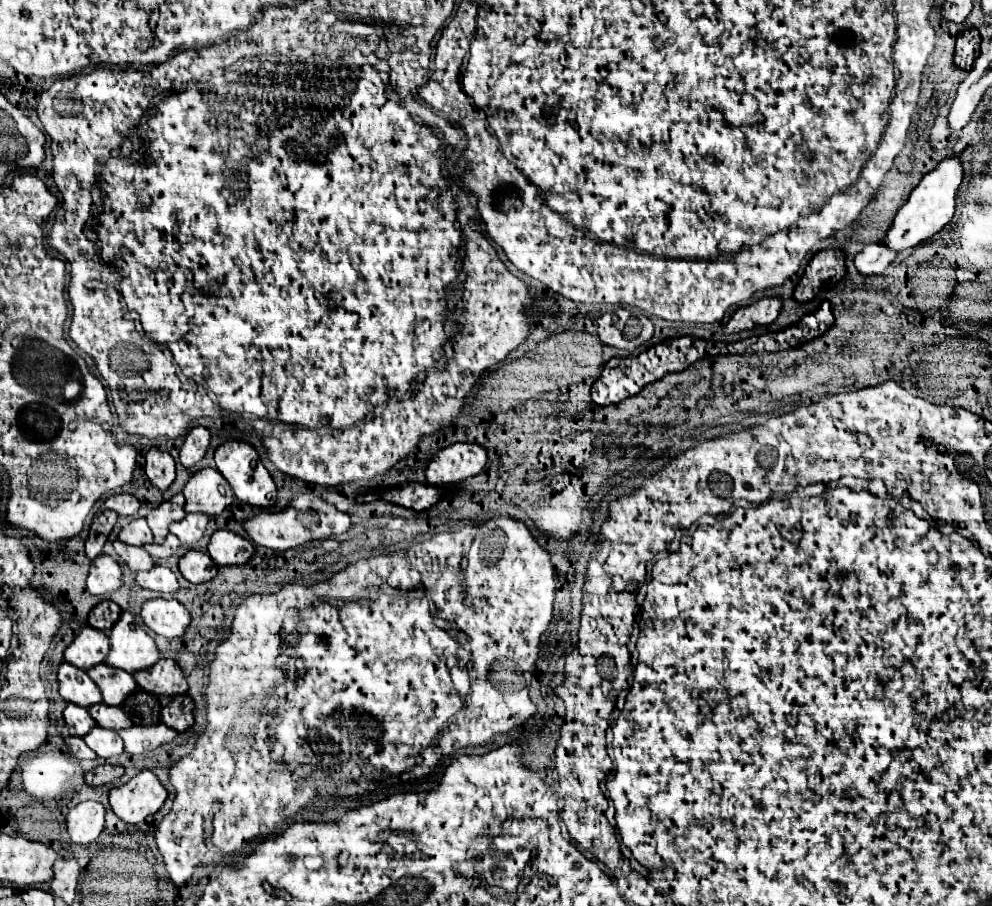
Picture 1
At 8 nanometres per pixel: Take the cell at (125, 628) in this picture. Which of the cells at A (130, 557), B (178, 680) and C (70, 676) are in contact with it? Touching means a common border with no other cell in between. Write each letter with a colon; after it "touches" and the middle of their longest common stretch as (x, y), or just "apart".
A: apart
B: touches (146, 668)
C: apart

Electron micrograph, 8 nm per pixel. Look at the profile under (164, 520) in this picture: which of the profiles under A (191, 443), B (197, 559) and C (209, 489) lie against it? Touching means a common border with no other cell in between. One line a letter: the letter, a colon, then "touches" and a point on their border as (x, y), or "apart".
A: apart
B: apart
C: touches (184, 502)

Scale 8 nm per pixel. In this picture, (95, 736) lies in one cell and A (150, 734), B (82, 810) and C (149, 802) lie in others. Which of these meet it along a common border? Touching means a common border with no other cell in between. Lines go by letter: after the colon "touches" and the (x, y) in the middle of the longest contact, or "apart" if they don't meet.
A: touches (121, 739)
B: apart
C: apart

